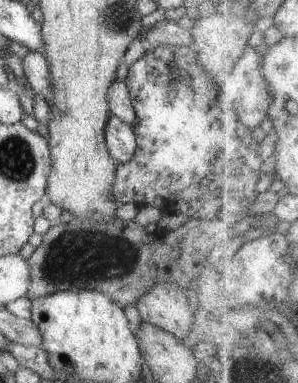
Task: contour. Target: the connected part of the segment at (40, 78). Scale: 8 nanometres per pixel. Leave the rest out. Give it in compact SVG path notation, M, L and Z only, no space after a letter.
M29 50L23 58L23 69L33 92L49 102L53 93L52 83L48 63L42 52Z

